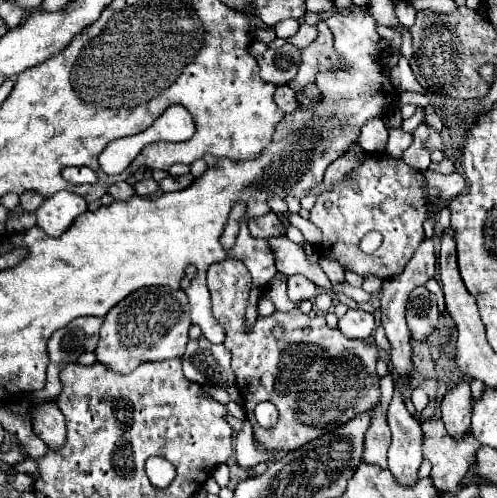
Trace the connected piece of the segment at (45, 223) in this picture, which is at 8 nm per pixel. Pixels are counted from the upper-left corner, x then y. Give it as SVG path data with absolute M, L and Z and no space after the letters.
M57 192L37 208L37 226L49 236L61 236L73 220L87 210L87 202L73 192Z

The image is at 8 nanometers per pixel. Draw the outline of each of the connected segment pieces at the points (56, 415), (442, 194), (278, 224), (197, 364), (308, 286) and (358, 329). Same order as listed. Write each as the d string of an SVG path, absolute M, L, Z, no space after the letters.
M41 402L31 412L33 432L49 444L49 448L59 448L65 442L65 420L55 402Z
M425 170L425 192L429 204L443 204L465 190L465 178L457 172L441 174L435 170Z
M269 212L269 214L265 214L257 220L249 220L249 228L251 228L251 236L261 238L261 240L283 238L285 236L285 224L273 212Z
M203 336L191 340L183 354L183 374L187 380L211 386L229 386L235 384L231 370L231 354L223 344L211 344Z
M295 274L295 276L289 276L289 300L291 302L301 302L301 300L311 300L315 294L317 294L317 288L315 284L301 276L301 274Z
M351 308L339 320L339 330L347 338L363 338L363 340L367 340L371 336L371 332L375 330L375 318L373 318L373 314L365 312L365 310Z

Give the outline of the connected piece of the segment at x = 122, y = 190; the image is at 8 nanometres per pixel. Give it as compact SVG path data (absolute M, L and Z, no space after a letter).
M117 182L117 184L111 184L109 190L107 190L115 200L127 200L135 194L135 190L127 184L127 182Z

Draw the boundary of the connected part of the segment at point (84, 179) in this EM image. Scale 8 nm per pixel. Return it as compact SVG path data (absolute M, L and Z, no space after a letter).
M69 166L69 168L63 168L61 176L69 184L73 184L73 186L77 186L77 184L93 184L95 182L93 170L91 168L85 168L85 166Z

